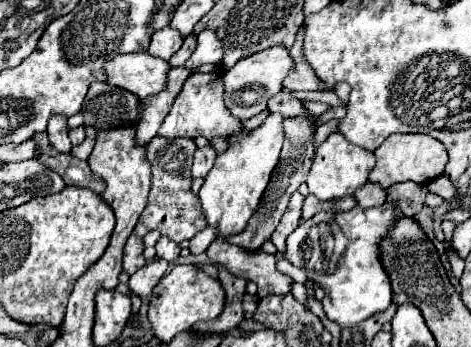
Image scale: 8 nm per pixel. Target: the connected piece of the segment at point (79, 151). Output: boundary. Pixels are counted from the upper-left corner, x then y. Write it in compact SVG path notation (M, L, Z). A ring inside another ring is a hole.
M86 137L82 144L72 147L71 154L81 160L87 160L95 145L95 140Z

